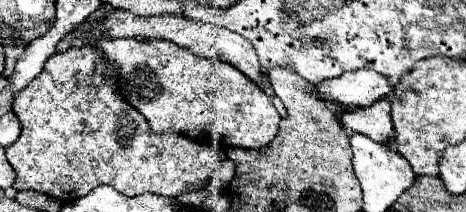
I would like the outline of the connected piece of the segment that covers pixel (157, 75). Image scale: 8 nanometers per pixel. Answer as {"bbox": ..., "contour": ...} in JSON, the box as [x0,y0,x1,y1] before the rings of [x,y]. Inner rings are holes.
{"bbox":[87,34,281,150],"contour":[[[103,34],[89,38],[87,44],[95,46],[107,66],[117,66],[117,70],[107,70],[105,76],[117,86],[123,100],[147,118],[149,128],[157,134],[171,130],[217,150],[233,146],[255,150],[271,144],[277,136],[281,116],[269,96],[227,62],[199,58],[169,40],[137,42]]]}

